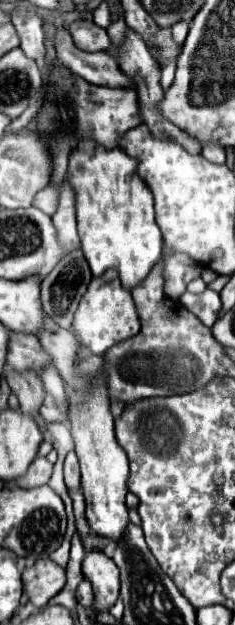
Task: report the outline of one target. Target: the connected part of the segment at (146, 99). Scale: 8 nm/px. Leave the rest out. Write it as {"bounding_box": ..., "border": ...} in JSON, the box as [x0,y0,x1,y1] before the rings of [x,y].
{"bounding_box":[119,30,201,154],"border":[[[127,30],[127,40],[125,40],[123,48],[121,48],[119,66],[121,66],[121,70],[135,82],[135,88],[137,88],[137,94],[139,94],[141,118],[143,118],[143,122],[147,124],[149,132],[151,132],[155,138],[159,138],[159,140],[167,140],[167,142],[177,142],[177,144],[181,144],[189,154],[201,154],[201,146],[199,146],[193,138],[189,138],[183,130],[179,130],[175,124],[171,124],[171,122],[161,114],[159,102],[161,102],[163,96],[165,96],[165,92],[163,92],[163,88],[161,88],[161,82],[159,82],[159,78],[161,78],[161,68],[157,66],[157,62],[153,60],[153,56],[149,54],[149,50],[145,48],[141,36],[137,36],[137,32],[133,32],[133,30]]]}

